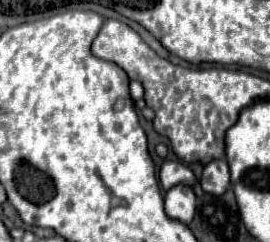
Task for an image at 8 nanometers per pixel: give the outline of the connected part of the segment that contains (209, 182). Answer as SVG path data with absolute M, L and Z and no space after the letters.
M219 159L219 161L207 163L199 183L201 183L205 193L217 195L217 197L223 195L229 189L229 165L227 165L227 161Z

